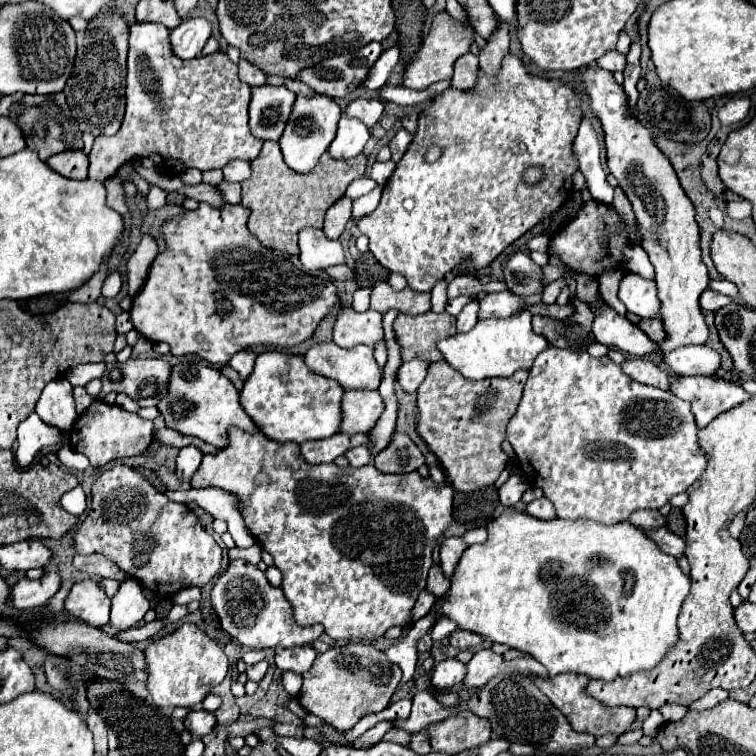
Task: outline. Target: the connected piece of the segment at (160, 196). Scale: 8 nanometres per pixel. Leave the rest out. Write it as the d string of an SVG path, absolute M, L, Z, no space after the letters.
M150 187L148 199L146 199L148 209L158 209L158 207L166 205L166 195L168 195L168 193L166 193L164 189L160 189L160 187Z

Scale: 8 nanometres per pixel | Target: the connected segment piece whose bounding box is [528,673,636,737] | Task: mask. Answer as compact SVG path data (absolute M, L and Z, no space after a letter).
M560 673L560 675L548 677L548 679L542 679L538 675L528 675L528 677L530 679L536 677L534 683L540 687L540 691L546 693L546 697L556 705L556 709L560 709L568 717L572 729L576 729L576 731L586 731L586 733L592 733L596 737L602 733L624 733L630 729L630 725L636 719L636 709L632 709L632 707L604 707L598 701L590 699L584 693L584 685L590 681L586 675Z

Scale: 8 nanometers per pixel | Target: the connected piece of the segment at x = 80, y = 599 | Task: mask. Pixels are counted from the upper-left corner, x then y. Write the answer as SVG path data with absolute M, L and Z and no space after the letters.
M94 579L74 583L70 595L64 601L64 609L96 627L102 627L110 621L110 597Z

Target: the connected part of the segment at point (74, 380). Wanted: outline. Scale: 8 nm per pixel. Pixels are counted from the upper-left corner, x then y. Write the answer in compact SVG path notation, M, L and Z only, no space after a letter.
M90 363L90 365L76 365L72 367L72 371L68 371L66 379L70 381L72 387L76 385L86 385L88 381L92 381L94 377L102 377L106 365L104 363Z

